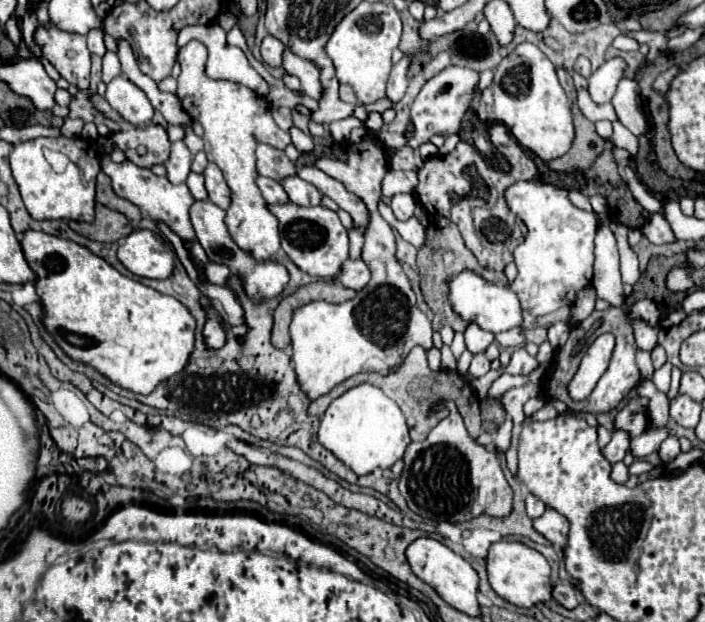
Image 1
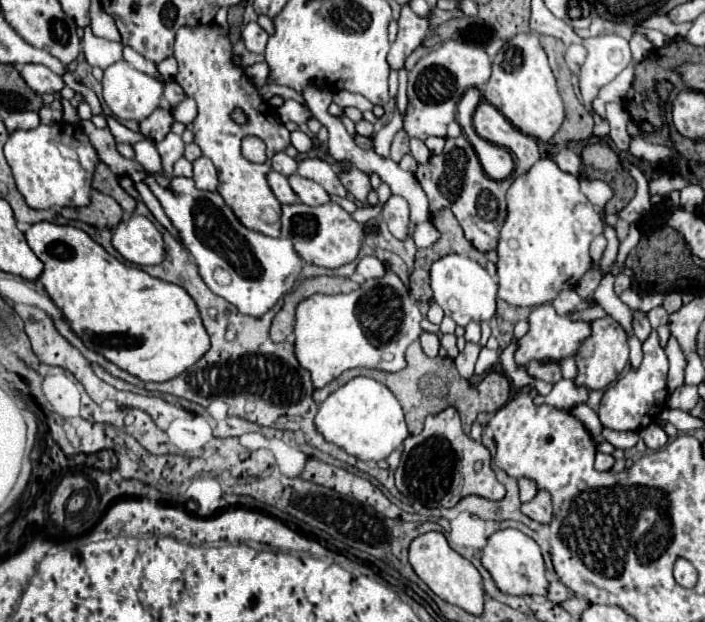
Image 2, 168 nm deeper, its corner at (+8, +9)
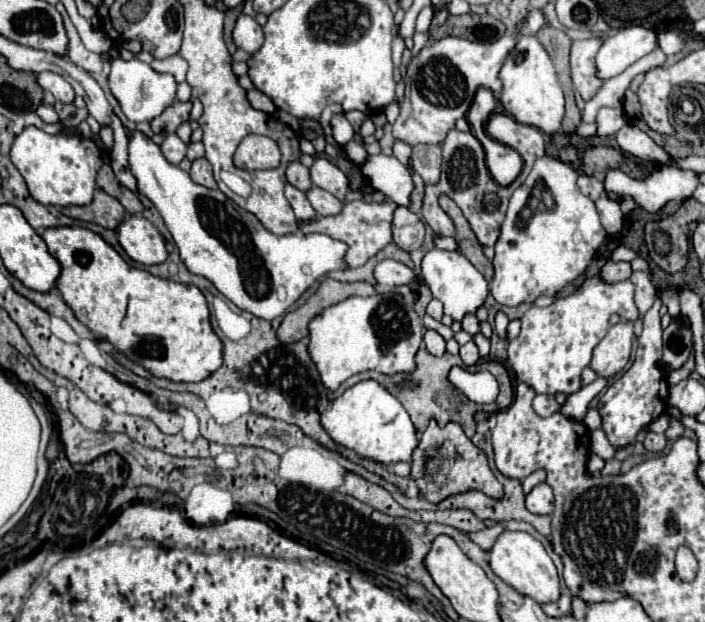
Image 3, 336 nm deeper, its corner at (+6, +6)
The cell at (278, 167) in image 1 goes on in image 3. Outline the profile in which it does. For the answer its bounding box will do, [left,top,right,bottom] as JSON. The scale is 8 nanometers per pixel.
[286,162,312,192]

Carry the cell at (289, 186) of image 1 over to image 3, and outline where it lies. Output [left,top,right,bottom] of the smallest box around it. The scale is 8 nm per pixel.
[306,186,342,216]

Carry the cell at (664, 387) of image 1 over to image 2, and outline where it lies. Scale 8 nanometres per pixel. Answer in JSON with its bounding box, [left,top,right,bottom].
[598,329,668,431]

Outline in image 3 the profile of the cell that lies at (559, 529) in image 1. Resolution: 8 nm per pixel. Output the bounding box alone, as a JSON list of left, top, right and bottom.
[526,484,554,514]

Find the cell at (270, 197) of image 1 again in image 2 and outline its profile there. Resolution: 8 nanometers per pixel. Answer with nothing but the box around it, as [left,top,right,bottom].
[268,171,298,205]

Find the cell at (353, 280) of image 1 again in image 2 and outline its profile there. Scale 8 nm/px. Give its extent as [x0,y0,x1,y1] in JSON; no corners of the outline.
[356,255,386,280]

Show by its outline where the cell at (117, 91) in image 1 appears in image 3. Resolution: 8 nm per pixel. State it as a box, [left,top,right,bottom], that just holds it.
[108,58,176,122]

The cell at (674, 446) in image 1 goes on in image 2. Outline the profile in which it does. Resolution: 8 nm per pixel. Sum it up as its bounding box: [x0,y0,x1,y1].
[638,423,668,451]

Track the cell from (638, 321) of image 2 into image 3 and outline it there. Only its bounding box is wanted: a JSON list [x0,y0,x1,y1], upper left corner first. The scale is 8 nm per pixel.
[508,276,638,394]

